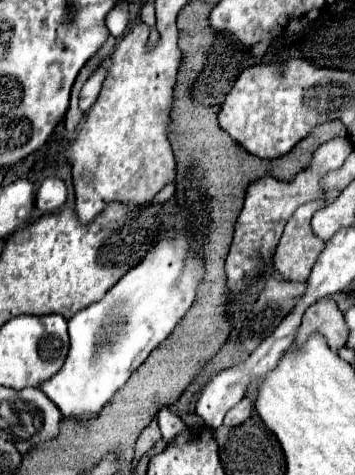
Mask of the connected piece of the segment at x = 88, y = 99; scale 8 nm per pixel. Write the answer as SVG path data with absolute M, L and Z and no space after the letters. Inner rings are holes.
M99 67L99 69L87 79L87 83L85 83L83 89L81 89L81 99L79 99L81 111L87 111L87 109L97 101L105 77L107 77L107 67Z

